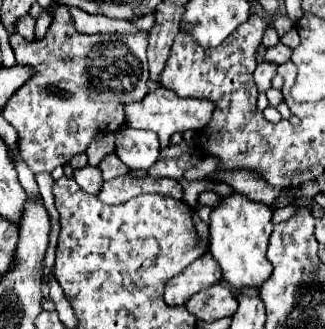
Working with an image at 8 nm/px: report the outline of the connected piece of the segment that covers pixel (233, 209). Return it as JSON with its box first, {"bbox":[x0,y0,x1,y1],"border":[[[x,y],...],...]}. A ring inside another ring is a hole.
{"bbox":[209,193,273,287],"border":[[[233,193],[229,197],[221,197],[221,201],[211,211],[211,245],[209,253],[217,259],[223,271],[223,279],[233,287],[253,287],[263,285],[273,273],[273,265],[267,261],[267,243],[273,227],[269,225],[273,217],[273,209],[247,199],[241,193]]]}

